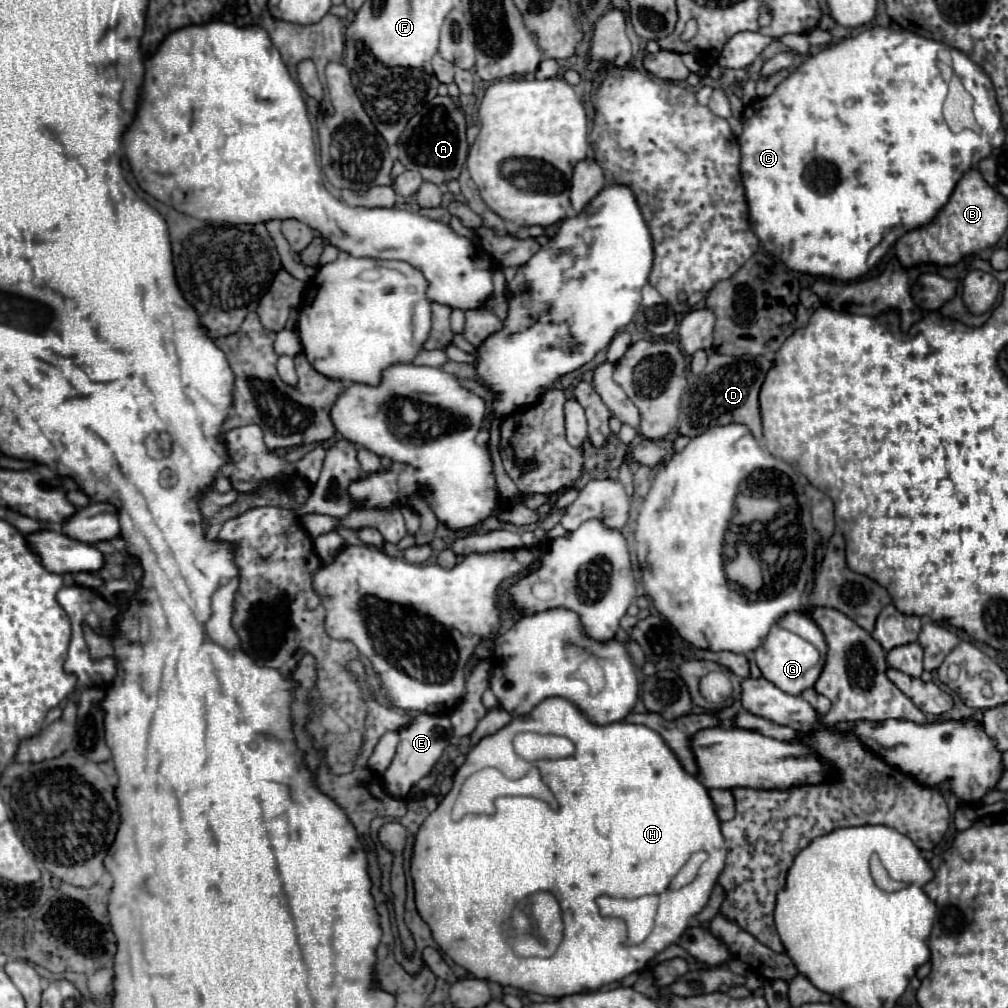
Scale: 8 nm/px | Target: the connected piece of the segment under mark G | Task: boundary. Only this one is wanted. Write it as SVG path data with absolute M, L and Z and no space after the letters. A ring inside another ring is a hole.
M788 613L782 617L766 635L764 643L754 651L756 665L762 671L762 677L774 683L778 689L790 695L800 695L802 691L814 687L818 681L824 663L826 663L826 641L816 623L804 613ZM806 625L806 631L802 629Z

